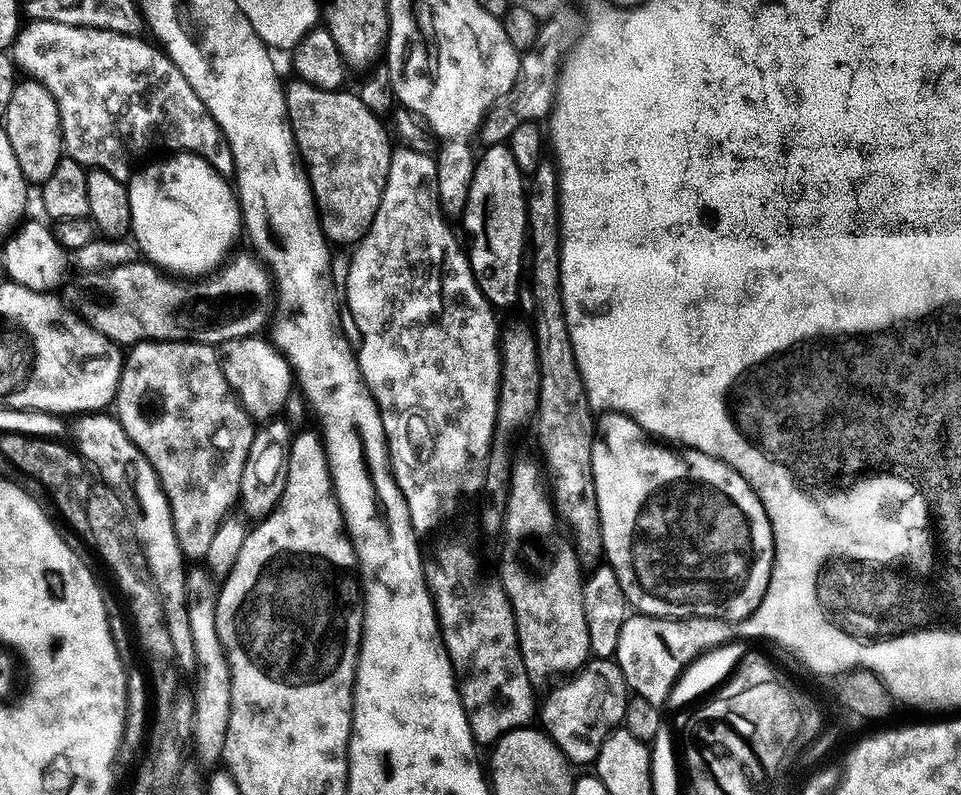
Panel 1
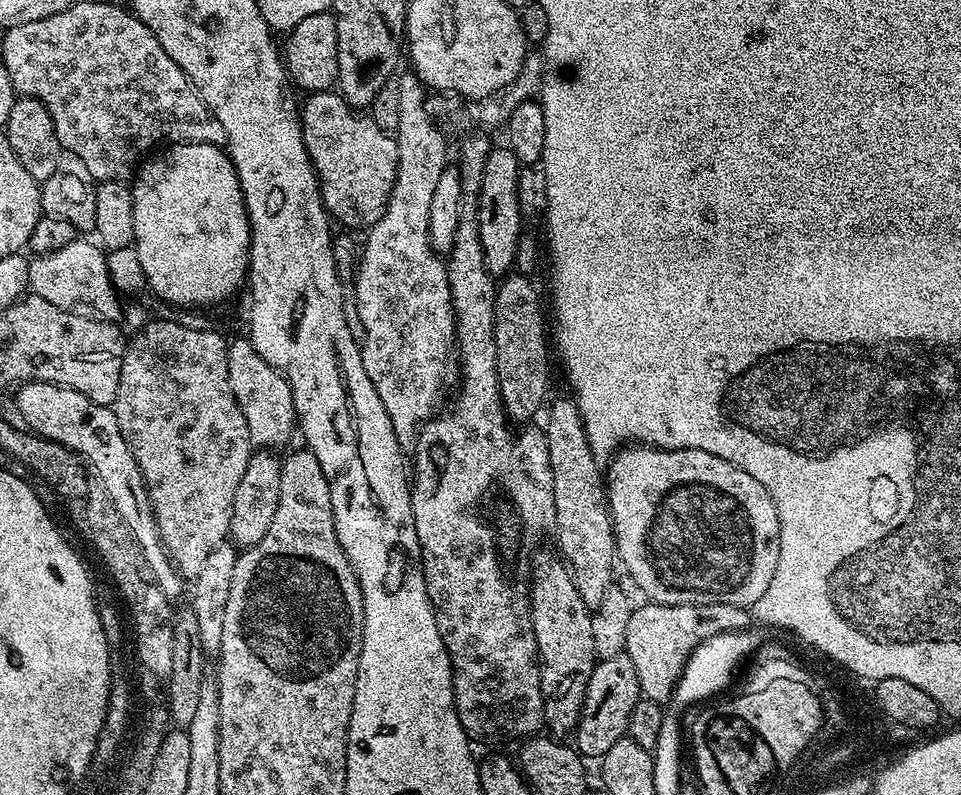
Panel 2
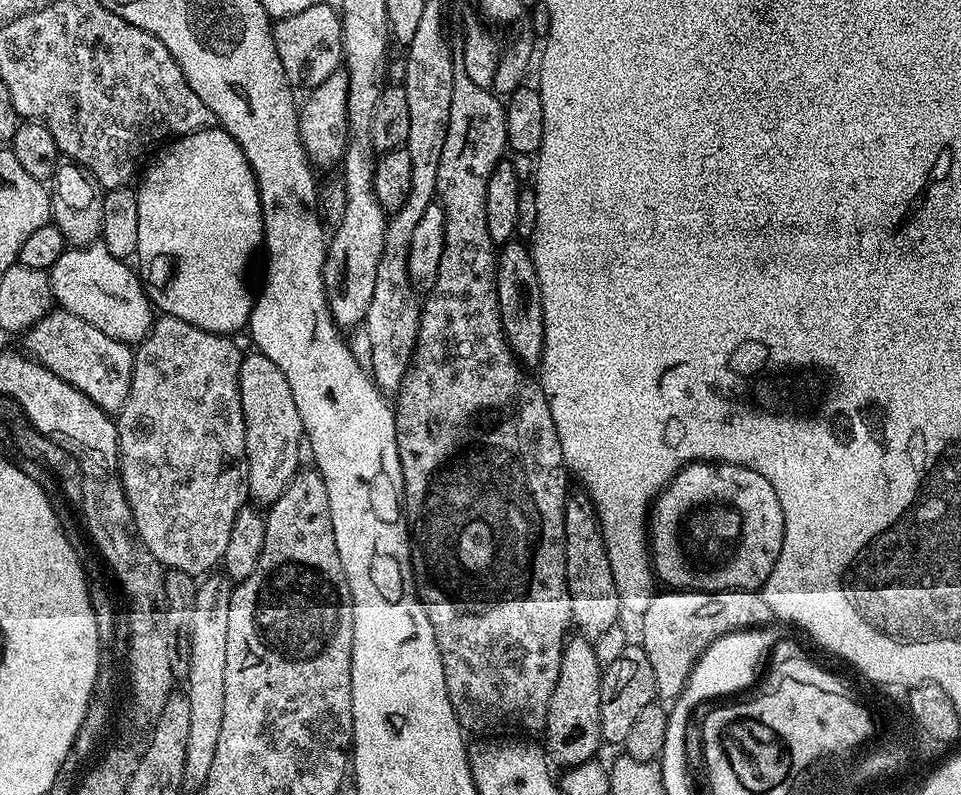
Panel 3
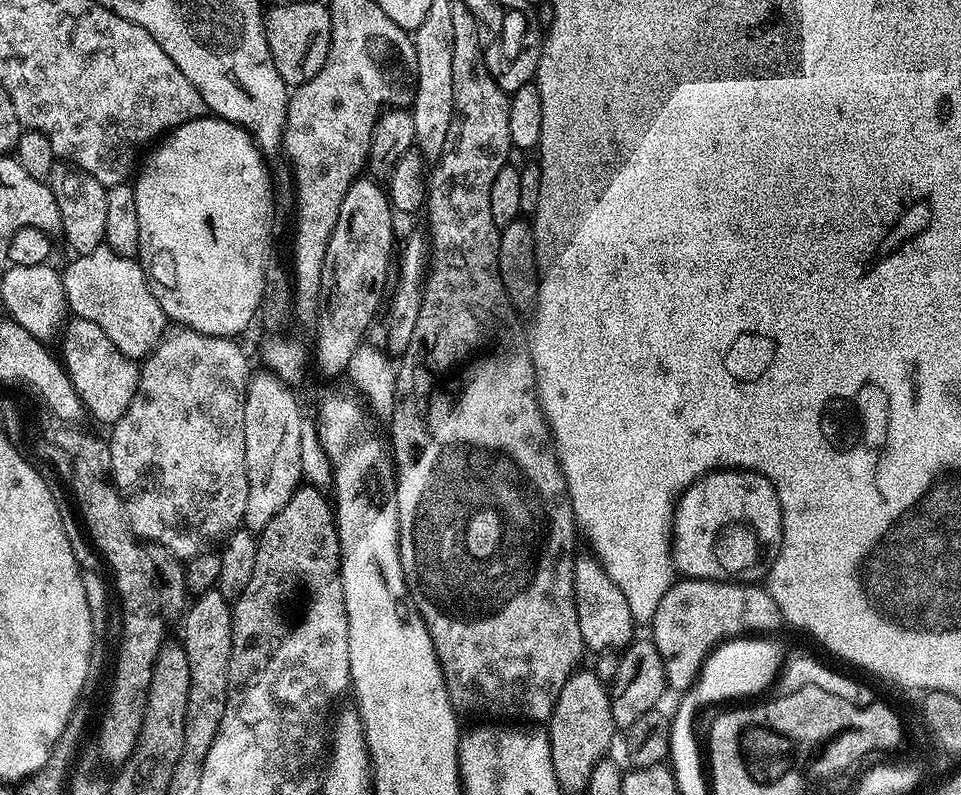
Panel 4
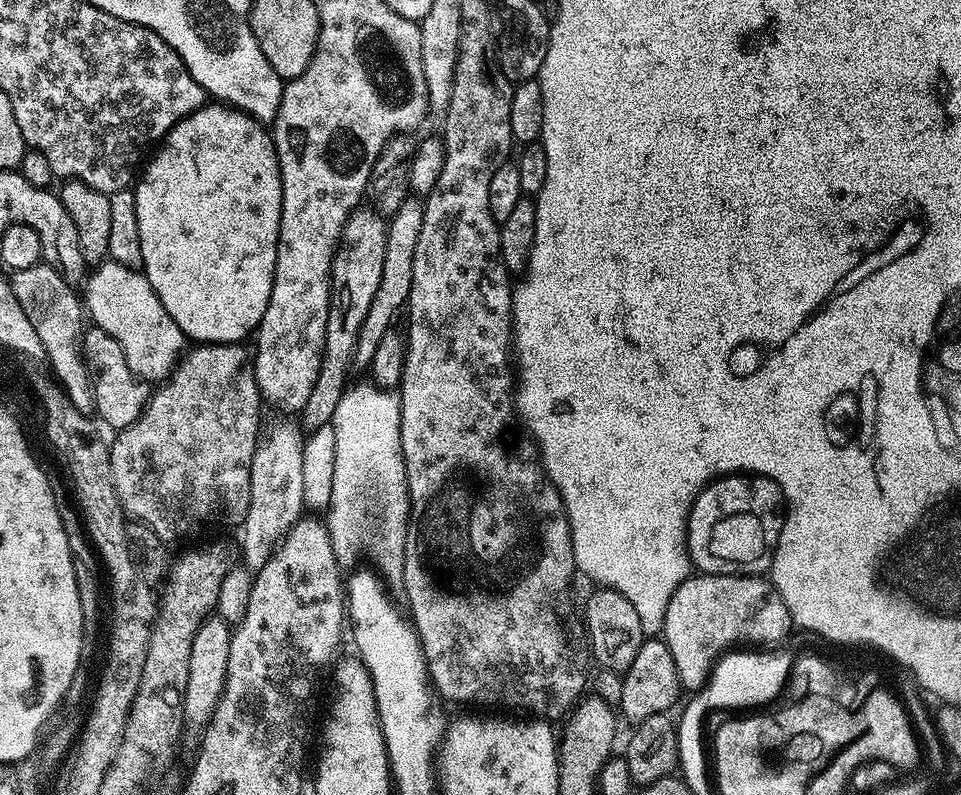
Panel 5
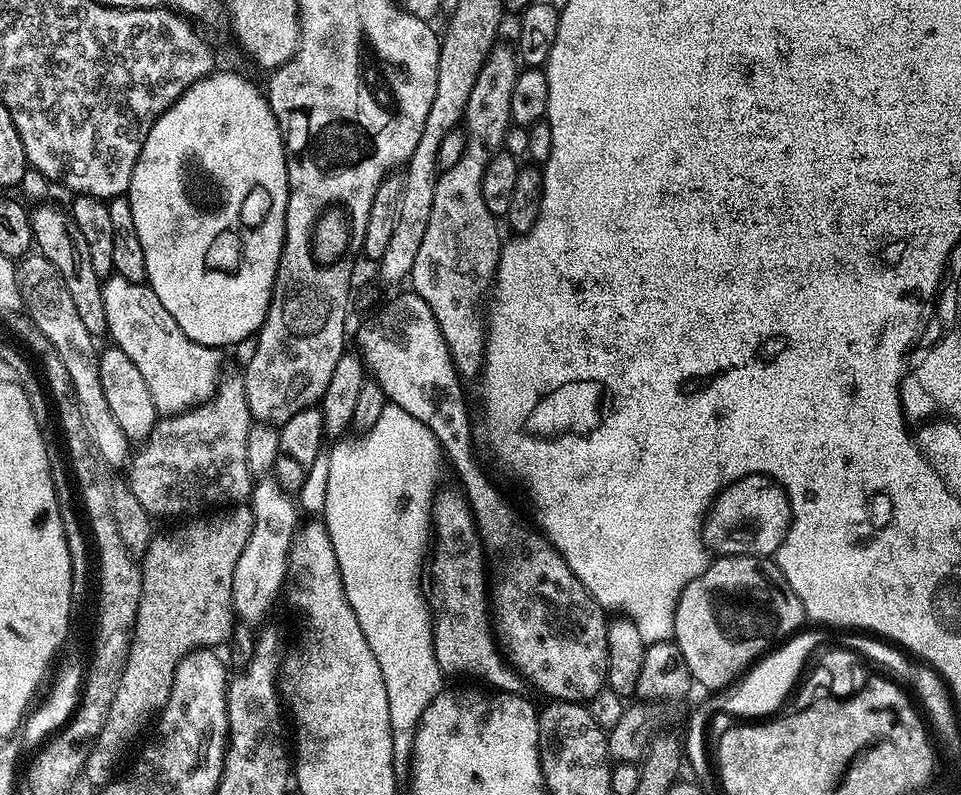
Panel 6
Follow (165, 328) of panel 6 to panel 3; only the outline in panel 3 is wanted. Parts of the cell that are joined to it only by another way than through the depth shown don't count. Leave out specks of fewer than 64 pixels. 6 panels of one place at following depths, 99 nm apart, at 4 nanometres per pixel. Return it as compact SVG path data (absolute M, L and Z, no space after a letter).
M103 243L90 244L87 248L69 247L50 270L55 303L63 311L90 322L90 326L98 326L102 334L135 346L152 329L154 305L148 299L141 277L128 267L125 261L114 258Z

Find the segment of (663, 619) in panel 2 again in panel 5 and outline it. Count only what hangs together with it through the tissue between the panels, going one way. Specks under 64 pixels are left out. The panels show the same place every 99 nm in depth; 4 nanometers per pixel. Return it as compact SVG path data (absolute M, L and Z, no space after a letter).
M692 574L674 590L670 606L666 606L666 622L662 639L674 654L674 666L678 670L680 687L685 693L695 694L708 683L708 678L716 666L717 660L737 646L776 646L780 639L793 631L792 616L782 602L782 594L775 583L772 584L760 574L750 576L710 576Z

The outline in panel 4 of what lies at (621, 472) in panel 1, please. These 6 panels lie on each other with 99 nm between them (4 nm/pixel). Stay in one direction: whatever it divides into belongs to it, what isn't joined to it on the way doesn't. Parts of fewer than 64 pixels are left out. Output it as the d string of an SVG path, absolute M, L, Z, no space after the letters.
M717 470L708 473L700 480L693 482L684 491L676 505L676 514L672 517L672 558L677 573L694 580L726 580L729 582L760 582L771 573L772 564L780 556L780 548L784 544L784 507L780 505L780 499L776 488L765 476L757 472L747 470Z

